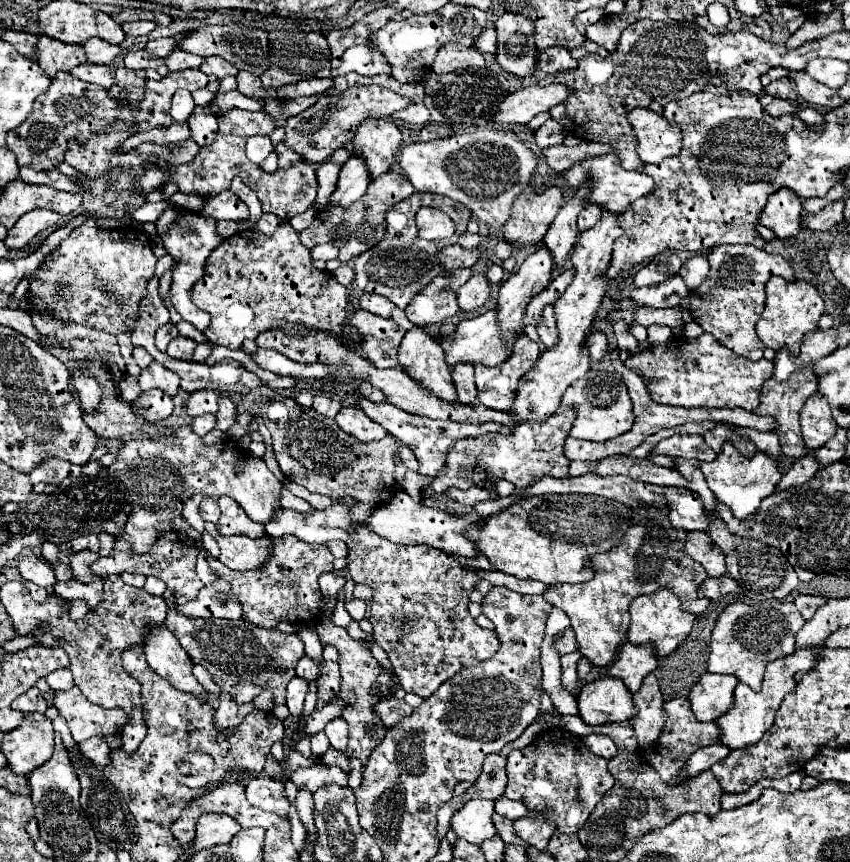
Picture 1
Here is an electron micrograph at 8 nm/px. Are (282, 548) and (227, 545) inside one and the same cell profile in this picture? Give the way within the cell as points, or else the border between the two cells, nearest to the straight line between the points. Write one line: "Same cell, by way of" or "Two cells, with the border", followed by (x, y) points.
Two cells, with the border (218, 559), (229, 569), (237, 571), (260, 569), (266, 566), (272, 557), (273, 539)

